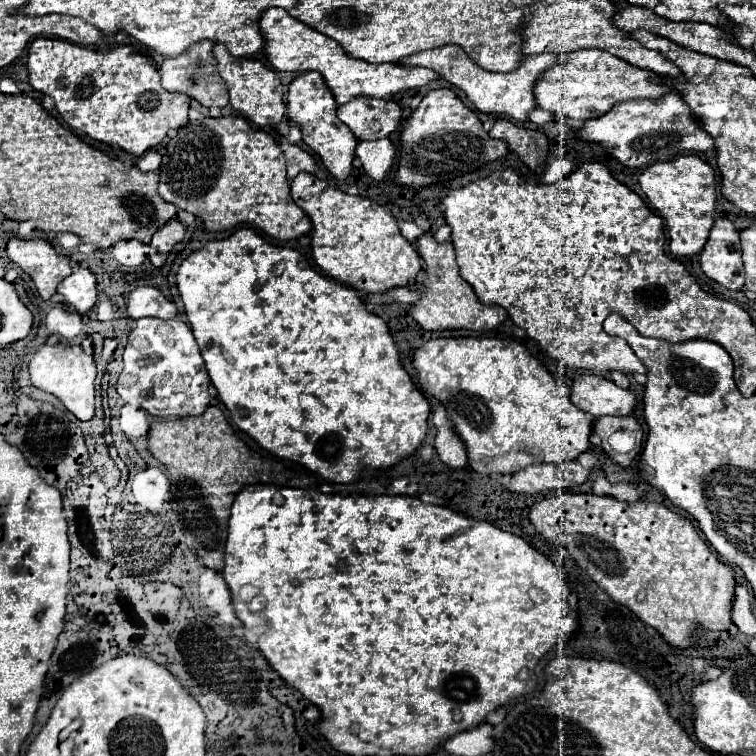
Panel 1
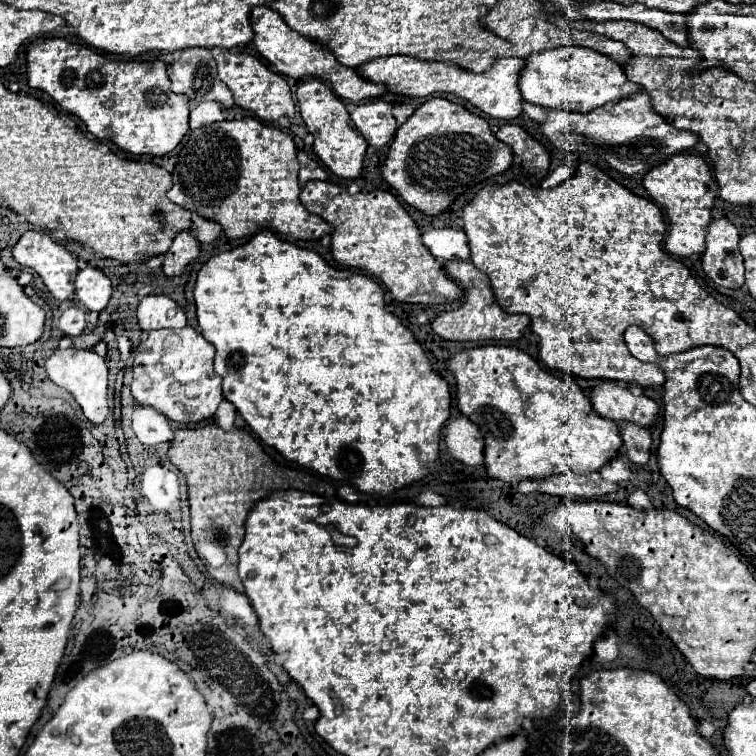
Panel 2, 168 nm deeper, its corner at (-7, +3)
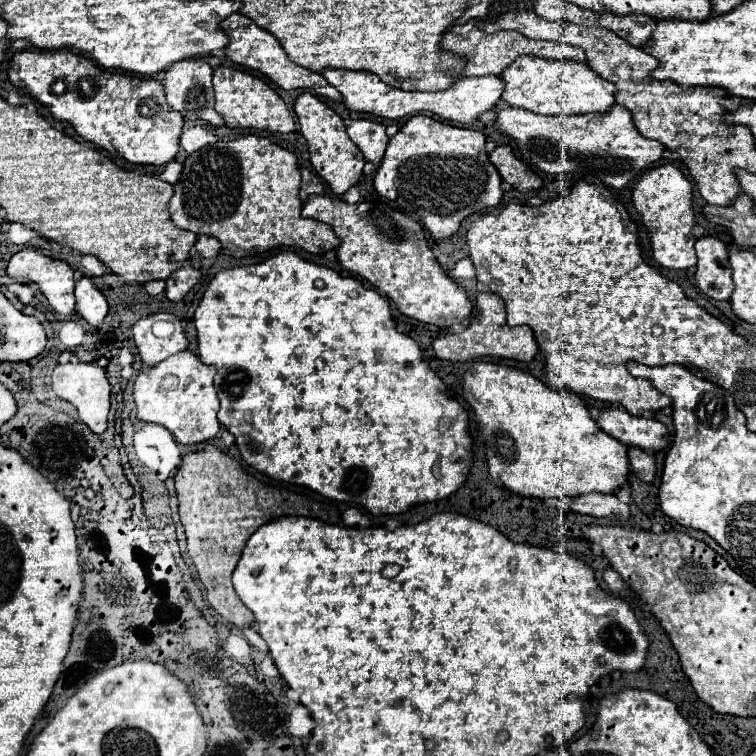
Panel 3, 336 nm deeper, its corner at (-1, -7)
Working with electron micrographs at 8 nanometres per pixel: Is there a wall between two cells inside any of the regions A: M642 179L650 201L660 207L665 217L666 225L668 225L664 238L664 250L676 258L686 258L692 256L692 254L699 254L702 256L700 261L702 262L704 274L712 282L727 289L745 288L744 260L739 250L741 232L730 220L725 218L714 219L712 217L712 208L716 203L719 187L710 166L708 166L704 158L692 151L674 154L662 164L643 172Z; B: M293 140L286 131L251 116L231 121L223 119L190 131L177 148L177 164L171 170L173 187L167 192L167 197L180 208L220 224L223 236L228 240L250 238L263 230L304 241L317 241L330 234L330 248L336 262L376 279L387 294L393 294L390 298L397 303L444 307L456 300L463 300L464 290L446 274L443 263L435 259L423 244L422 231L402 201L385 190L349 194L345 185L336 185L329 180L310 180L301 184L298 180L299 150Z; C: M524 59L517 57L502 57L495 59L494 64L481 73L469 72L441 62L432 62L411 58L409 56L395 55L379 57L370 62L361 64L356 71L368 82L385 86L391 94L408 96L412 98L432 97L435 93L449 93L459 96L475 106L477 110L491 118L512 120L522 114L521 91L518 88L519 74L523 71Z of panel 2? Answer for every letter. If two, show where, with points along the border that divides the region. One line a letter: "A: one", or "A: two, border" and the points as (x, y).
A: two, border (713, 218), (705, 230), (704, 250), (701, 255)
B: two, border (302, 184), (299, 192), (299, 201), (309, 211), (320, 215), (333, 228), (331, 235)
C: one

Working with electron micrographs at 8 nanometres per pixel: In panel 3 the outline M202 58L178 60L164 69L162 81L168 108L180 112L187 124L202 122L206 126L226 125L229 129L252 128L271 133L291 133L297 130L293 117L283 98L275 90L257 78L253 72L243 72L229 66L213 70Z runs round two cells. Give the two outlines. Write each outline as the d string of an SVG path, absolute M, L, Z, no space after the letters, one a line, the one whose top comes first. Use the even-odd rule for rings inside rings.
M202 58L178 60L164 69L165 78L162 81L168 108L180 112L187 124L202 122L206 126L219 127L225 125L225 120L215 110L215 95L212 83L213 68Z
M218 66L212 74L212 83L215 95L215 110L225 120L229 129L252 128L256 130L268 130L271 133L291 133L297 130L297 121L293 117L283 98L275 90L257 78L253 72L243 72L229 66Z

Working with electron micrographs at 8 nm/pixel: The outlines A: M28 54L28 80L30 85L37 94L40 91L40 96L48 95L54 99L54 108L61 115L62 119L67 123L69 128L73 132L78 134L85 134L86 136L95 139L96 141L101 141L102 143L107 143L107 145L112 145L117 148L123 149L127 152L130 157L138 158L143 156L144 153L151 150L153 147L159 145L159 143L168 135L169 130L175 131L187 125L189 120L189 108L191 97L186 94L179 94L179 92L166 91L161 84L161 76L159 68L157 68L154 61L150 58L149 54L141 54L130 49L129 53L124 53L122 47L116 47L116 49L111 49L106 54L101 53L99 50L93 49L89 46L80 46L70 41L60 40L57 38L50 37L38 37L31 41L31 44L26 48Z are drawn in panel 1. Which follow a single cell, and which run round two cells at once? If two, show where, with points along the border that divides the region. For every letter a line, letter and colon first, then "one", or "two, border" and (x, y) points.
A: one

